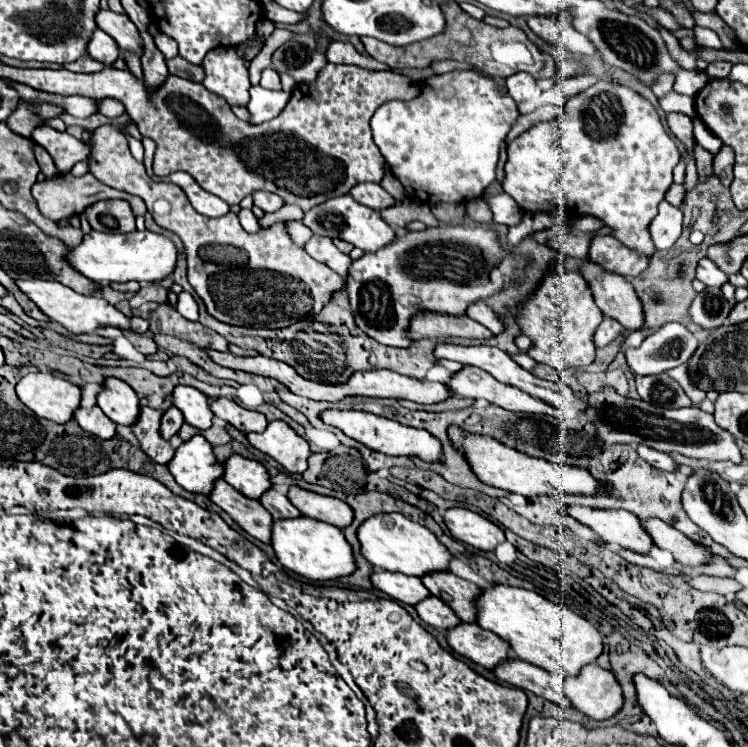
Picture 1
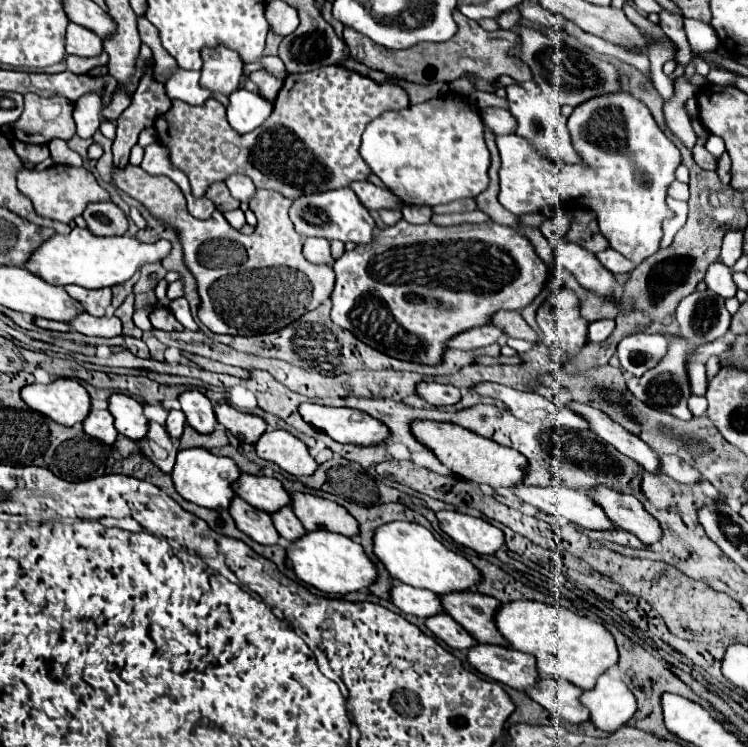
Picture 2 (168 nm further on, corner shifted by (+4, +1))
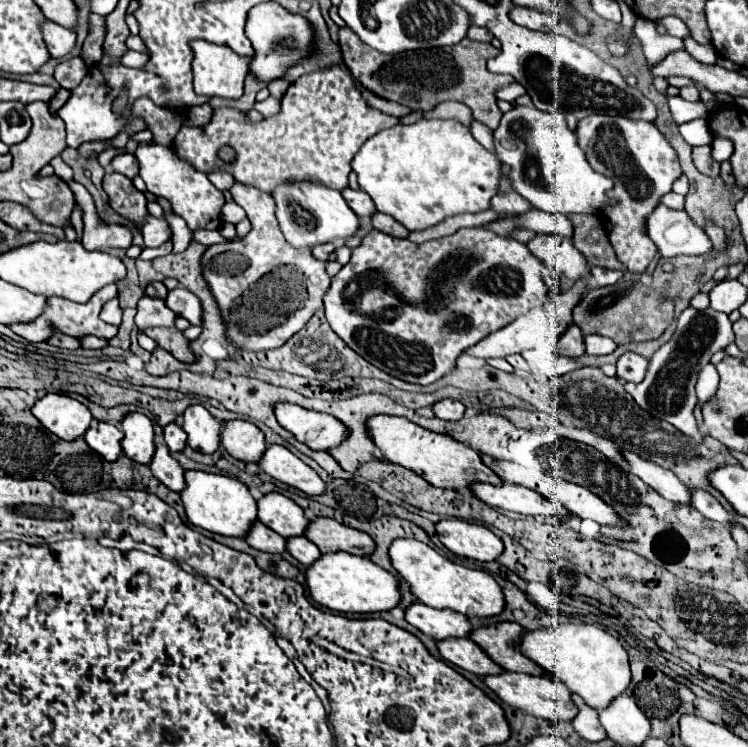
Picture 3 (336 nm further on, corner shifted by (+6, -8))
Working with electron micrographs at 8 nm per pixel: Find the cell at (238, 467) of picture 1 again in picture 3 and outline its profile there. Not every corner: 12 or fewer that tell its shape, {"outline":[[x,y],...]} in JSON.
{"outline":[[276,491],[258,499],[258,521],[282,537],[308,523],[292,499]]}

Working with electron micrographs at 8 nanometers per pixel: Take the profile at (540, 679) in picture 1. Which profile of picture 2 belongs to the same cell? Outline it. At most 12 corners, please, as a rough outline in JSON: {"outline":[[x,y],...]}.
{"outline":[[542,678],[528,696],[566,722],[590,720],[582,690]]}

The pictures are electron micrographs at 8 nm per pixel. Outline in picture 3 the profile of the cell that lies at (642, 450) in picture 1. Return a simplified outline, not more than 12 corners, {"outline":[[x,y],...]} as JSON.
{"outline":[[690,489],[690,503],[704,517],[730,525],[724,507],[704,489]]}

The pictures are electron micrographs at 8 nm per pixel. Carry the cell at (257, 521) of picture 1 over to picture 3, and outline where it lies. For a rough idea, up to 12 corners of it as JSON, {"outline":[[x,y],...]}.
{"outline":[[254,521],[244,541],[266,553],[286,551],[286,539]]}

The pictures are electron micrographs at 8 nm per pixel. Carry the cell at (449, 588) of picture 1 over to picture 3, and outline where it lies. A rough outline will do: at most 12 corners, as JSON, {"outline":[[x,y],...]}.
{"outline":[[514,621],[480,625],[470,639],[502,669],[544,673],[512,643]]}

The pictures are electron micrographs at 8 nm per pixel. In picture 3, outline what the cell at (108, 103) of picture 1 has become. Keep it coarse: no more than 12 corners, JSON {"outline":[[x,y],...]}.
{"outline":[[120,153],[112,159],[112,169],[134,177],[138,161],[134,155]]}

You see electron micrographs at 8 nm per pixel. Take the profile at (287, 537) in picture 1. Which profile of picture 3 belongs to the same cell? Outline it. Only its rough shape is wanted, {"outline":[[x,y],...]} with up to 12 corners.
{"outline":[[346,551],[304,575],[310,597],[340,613],[390,611],[398,579]]}

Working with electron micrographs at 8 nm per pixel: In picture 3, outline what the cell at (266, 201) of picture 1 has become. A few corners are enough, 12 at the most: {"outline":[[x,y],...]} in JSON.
{"outline":[[214,171],[208,175],[220,191],[230,191],[236,183],[232,175]]}

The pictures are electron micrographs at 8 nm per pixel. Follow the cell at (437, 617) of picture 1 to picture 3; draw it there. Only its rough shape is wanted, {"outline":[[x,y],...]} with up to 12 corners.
{"outline":[[466,637],[436,641],[450,661],[474,675],[502,671]]}

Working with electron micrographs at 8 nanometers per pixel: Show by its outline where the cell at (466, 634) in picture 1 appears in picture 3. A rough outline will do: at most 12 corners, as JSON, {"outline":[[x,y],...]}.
{"outline":[[514,671],[484,683],[508,705],[550,721],[578,713],[554,675]]}

